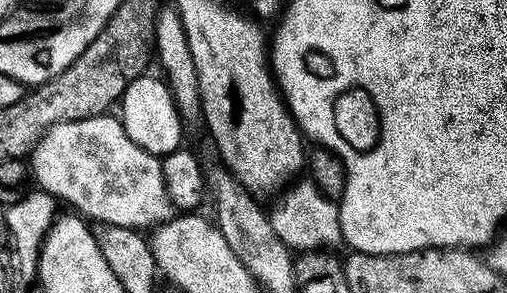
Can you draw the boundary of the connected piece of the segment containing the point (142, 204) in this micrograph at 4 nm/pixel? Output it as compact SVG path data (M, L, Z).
M114 114L53 124L39 137L29 153L28 172L41 191L50 193L55 201L67 200L74 207L71 209L75 213L81 214L90 222L150 230L171 219L176 212L164 182L161 159L136 146L136 142L132 142L132 138L128 138L128 134L122 128L121 119Z

